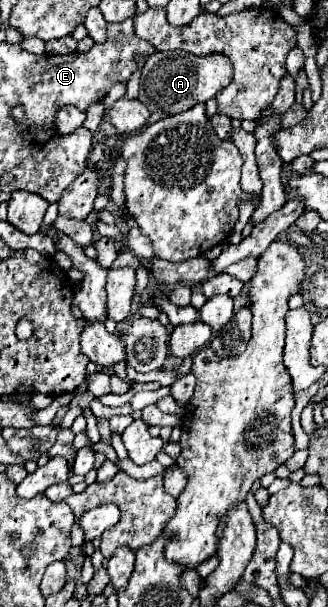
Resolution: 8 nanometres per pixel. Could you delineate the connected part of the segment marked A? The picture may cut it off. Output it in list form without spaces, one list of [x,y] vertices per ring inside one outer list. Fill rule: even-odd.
[[[164,51],[154,53],[142,67],[140,95],[138,99],[148,107],[148,111],[164,111],[168,115],[184,113],[196,103],[204,103],[214,97],[220,89],[228,87],[232,81],[232,63],[224,55],[196,57],[184,51]]]

